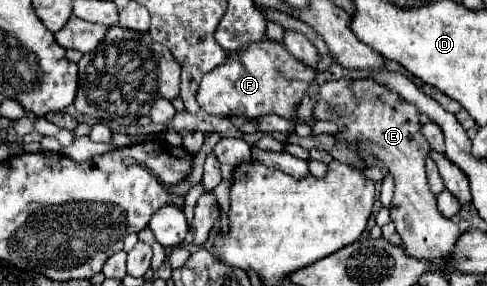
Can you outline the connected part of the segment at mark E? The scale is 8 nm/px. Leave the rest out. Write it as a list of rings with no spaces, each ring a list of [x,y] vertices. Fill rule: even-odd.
[[[334,80],[320,88],[318,104],[314,106],[316,120],[332,120],[338,124],[346,142],[366,148],[378,160],[384,162],[394,176],[394,198],[390,204],[390,218],[396,224],[396,232],[402,240],[406,256],[426,260],[434,268],[446,264],[460,238],[460,226],[444,218],[436,208],[436,196],[430,192],[424,158],[428,156],[428,142],[420,132],[420,112],[414,104],[402,100],[394,90],[378,84],[376,80]]]

